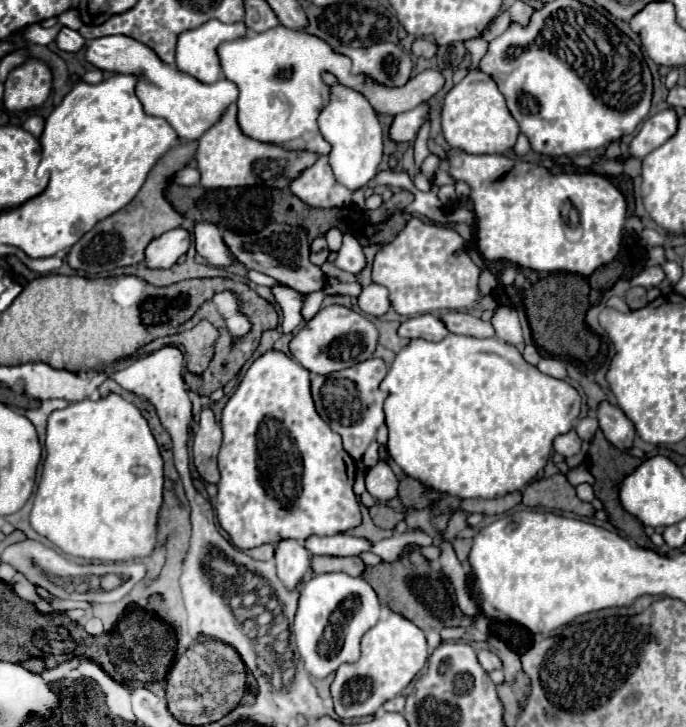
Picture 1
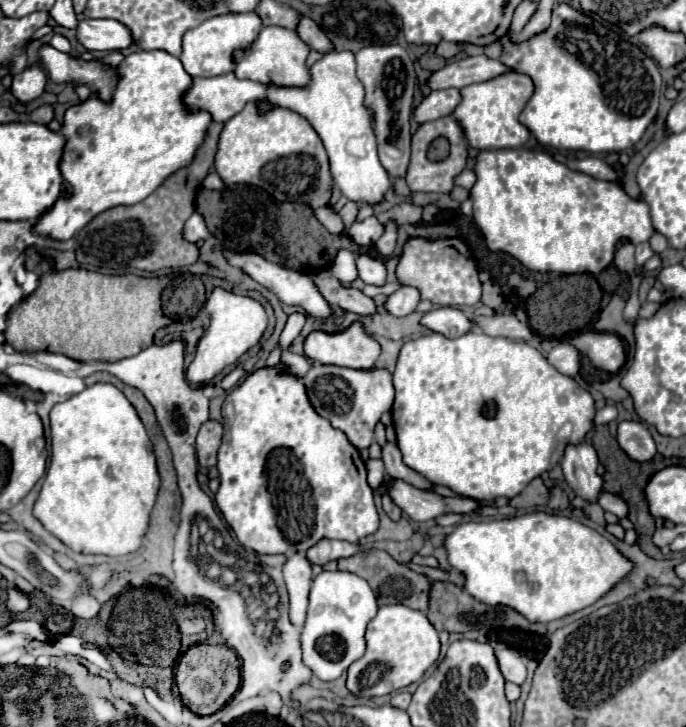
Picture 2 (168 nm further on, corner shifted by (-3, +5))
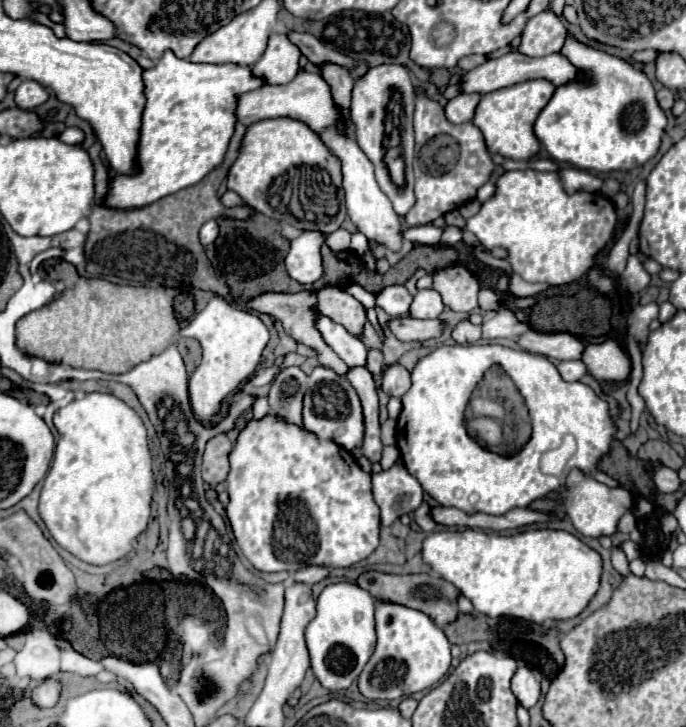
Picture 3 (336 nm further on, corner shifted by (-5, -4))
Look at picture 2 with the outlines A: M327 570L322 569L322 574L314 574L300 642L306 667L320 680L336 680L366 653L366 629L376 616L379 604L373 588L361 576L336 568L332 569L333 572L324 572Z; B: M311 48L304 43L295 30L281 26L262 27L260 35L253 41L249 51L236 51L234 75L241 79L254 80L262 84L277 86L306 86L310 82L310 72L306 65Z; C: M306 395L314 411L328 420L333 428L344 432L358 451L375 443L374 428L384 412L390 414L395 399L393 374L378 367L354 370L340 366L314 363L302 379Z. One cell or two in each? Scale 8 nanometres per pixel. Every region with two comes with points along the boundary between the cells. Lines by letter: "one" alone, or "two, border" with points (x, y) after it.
A: one
B: one
C: one

